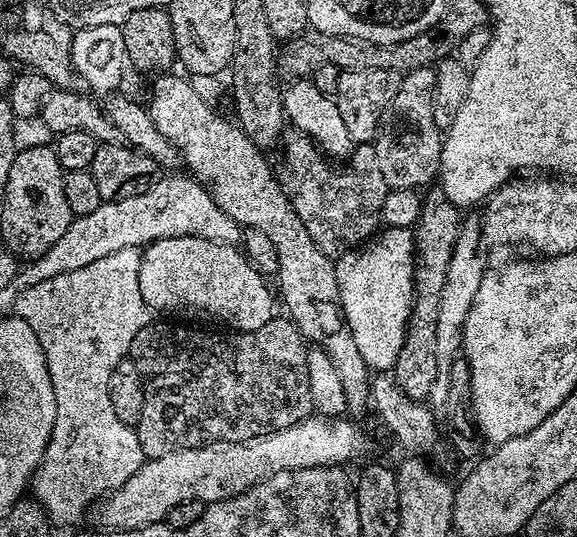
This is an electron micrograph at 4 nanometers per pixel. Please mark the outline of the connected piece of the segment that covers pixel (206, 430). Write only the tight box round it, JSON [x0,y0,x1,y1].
[130,315,314,458]

